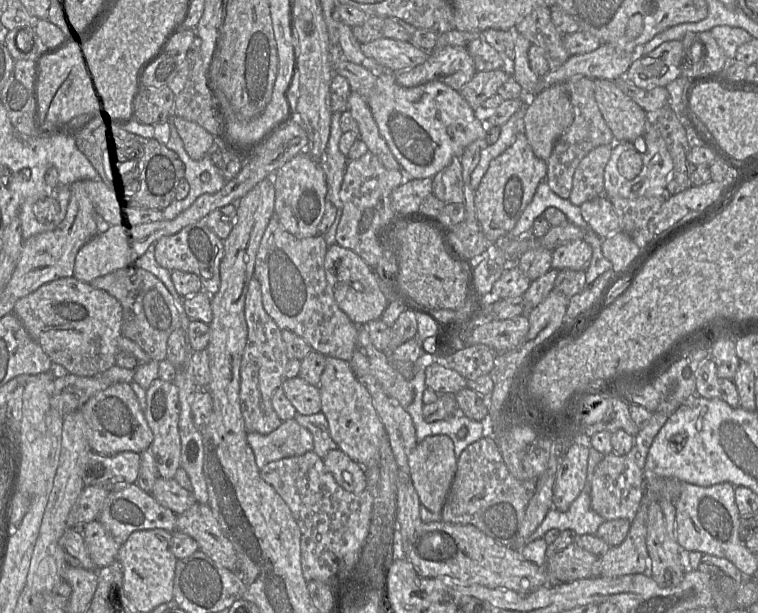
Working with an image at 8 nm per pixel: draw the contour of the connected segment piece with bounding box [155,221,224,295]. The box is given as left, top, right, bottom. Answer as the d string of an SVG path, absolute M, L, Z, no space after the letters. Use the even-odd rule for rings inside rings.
M198 221L196 223L190 224L183 229L181 229L176 234L170 236L163 236L156 241L155 246L155 259L157 263L169 270L179 270L182 272L194 273L194 269L200 270L200 274L202 269L210 269L213 272L213 275L210 279L202 278L200 280L202 290L204 290L209 295L214 295L218 292L220 287L220 263L224 256L224 248L223 248L223 240L221 240L212 230L210 230L204 221Z

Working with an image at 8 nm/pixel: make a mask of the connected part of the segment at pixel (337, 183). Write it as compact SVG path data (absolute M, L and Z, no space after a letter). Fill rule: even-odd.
M335 112L331 117L330 136L323 159L320 162L325 173L327 183L327 201L337 208L336 219L328 232L323 236L327 245L336 244L336 231L340 223L343 204L340 198L340 190L343 182L343 175L348 158L339 149L339 141L343 134L340 126L341 112Z

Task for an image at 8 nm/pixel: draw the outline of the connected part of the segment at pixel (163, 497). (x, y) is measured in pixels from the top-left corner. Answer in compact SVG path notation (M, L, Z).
M159 477L150 494L159 504L177 515L184 513L197 503L192 492L180 486L174 478L167 480Z

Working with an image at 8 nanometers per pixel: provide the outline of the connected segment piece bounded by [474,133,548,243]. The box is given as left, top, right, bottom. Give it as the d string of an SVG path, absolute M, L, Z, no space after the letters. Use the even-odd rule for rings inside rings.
M525 133L518 134L515 142L490 162L478 188L474 189L477 220L490 243L511 232L538 185L545 179L547 170L547 162L535 156Z

